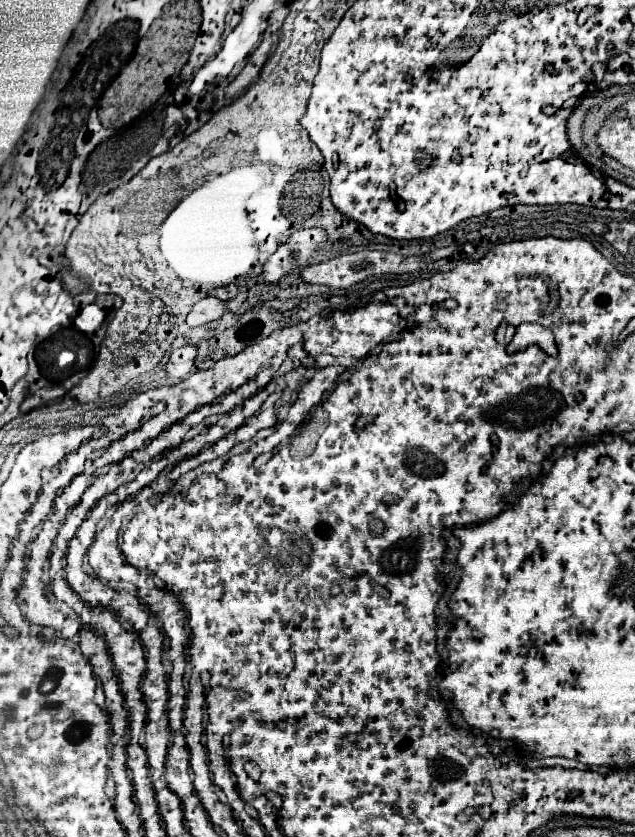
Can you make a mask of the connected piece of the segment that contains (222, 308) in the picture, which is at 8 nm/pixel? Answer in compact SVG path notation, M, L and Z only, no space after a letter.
M207 296L193 306L193 310L187 316L187 324L189 326L203 326L203 324L209 324L209 322L221 318L225 312L227 312L227 300Z

